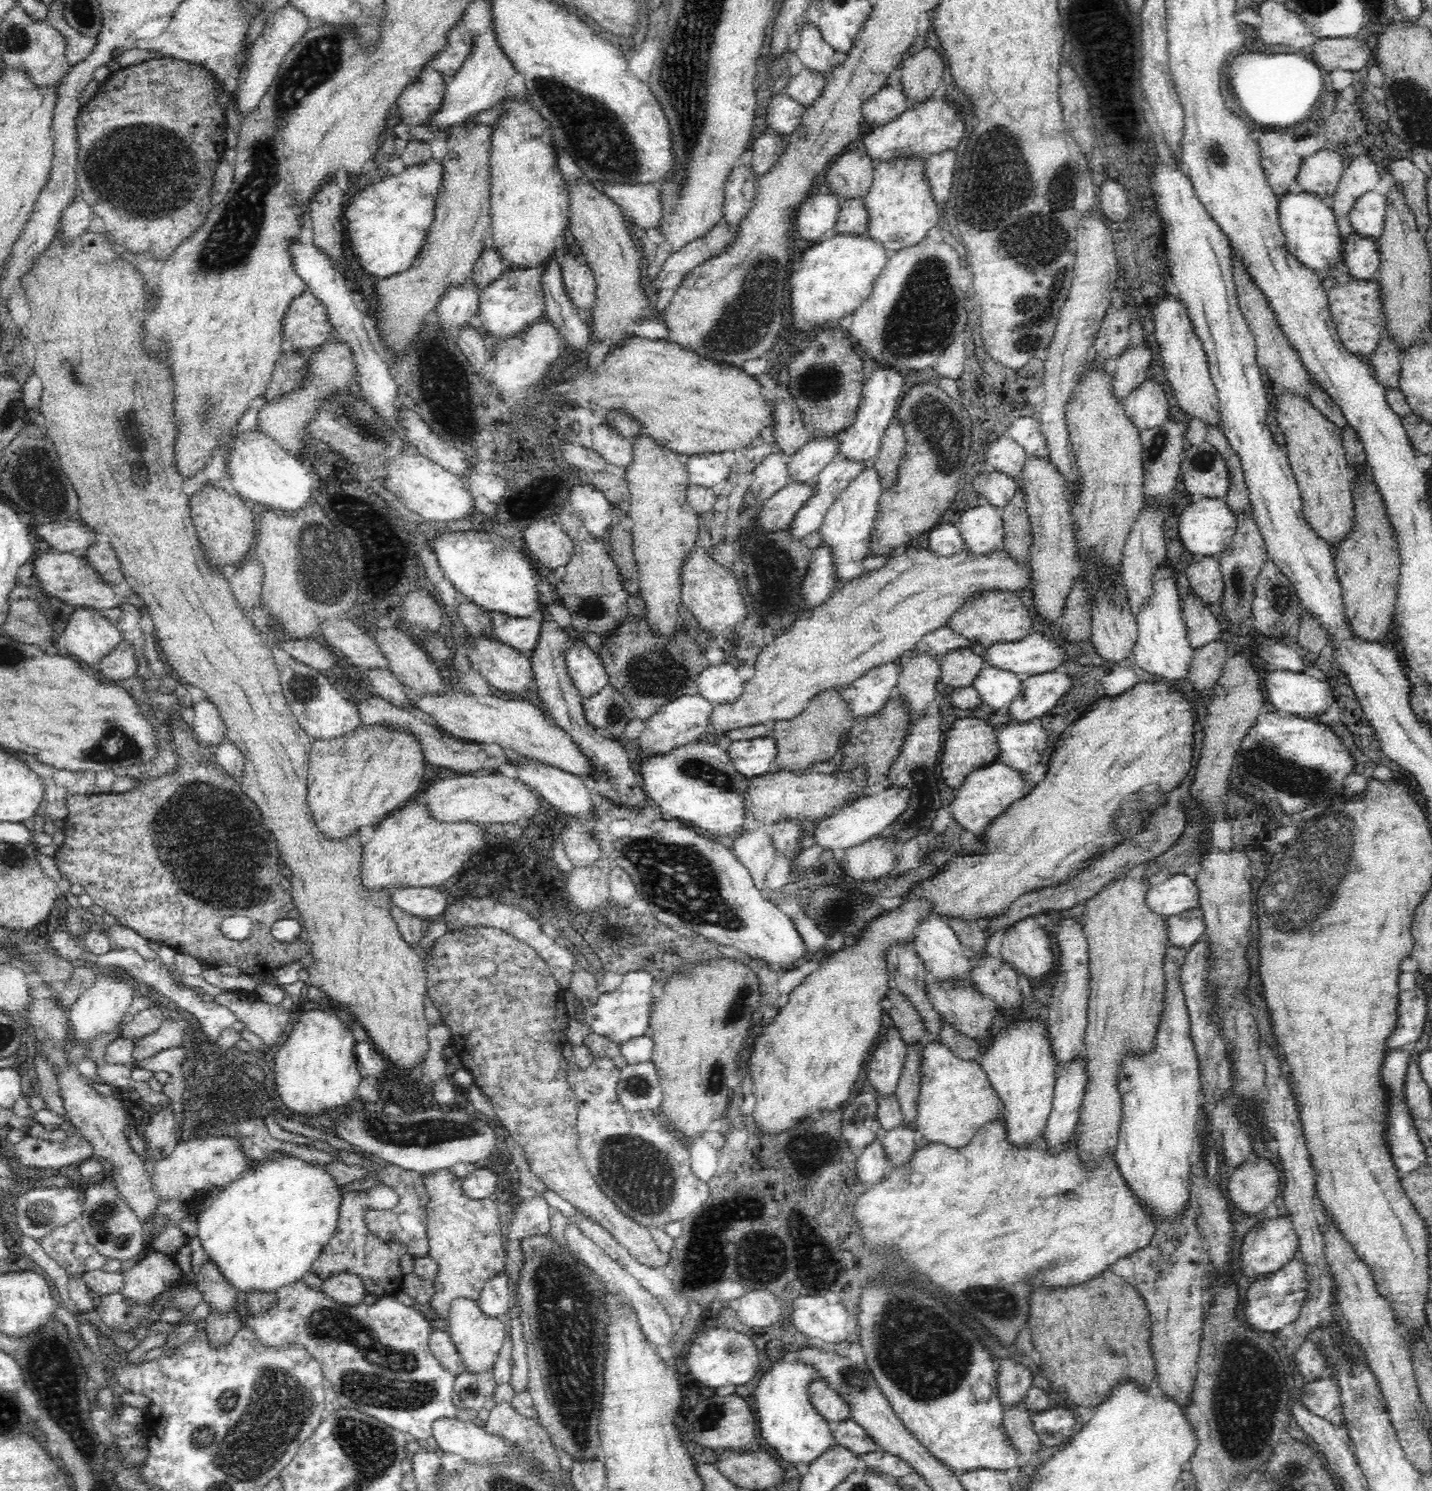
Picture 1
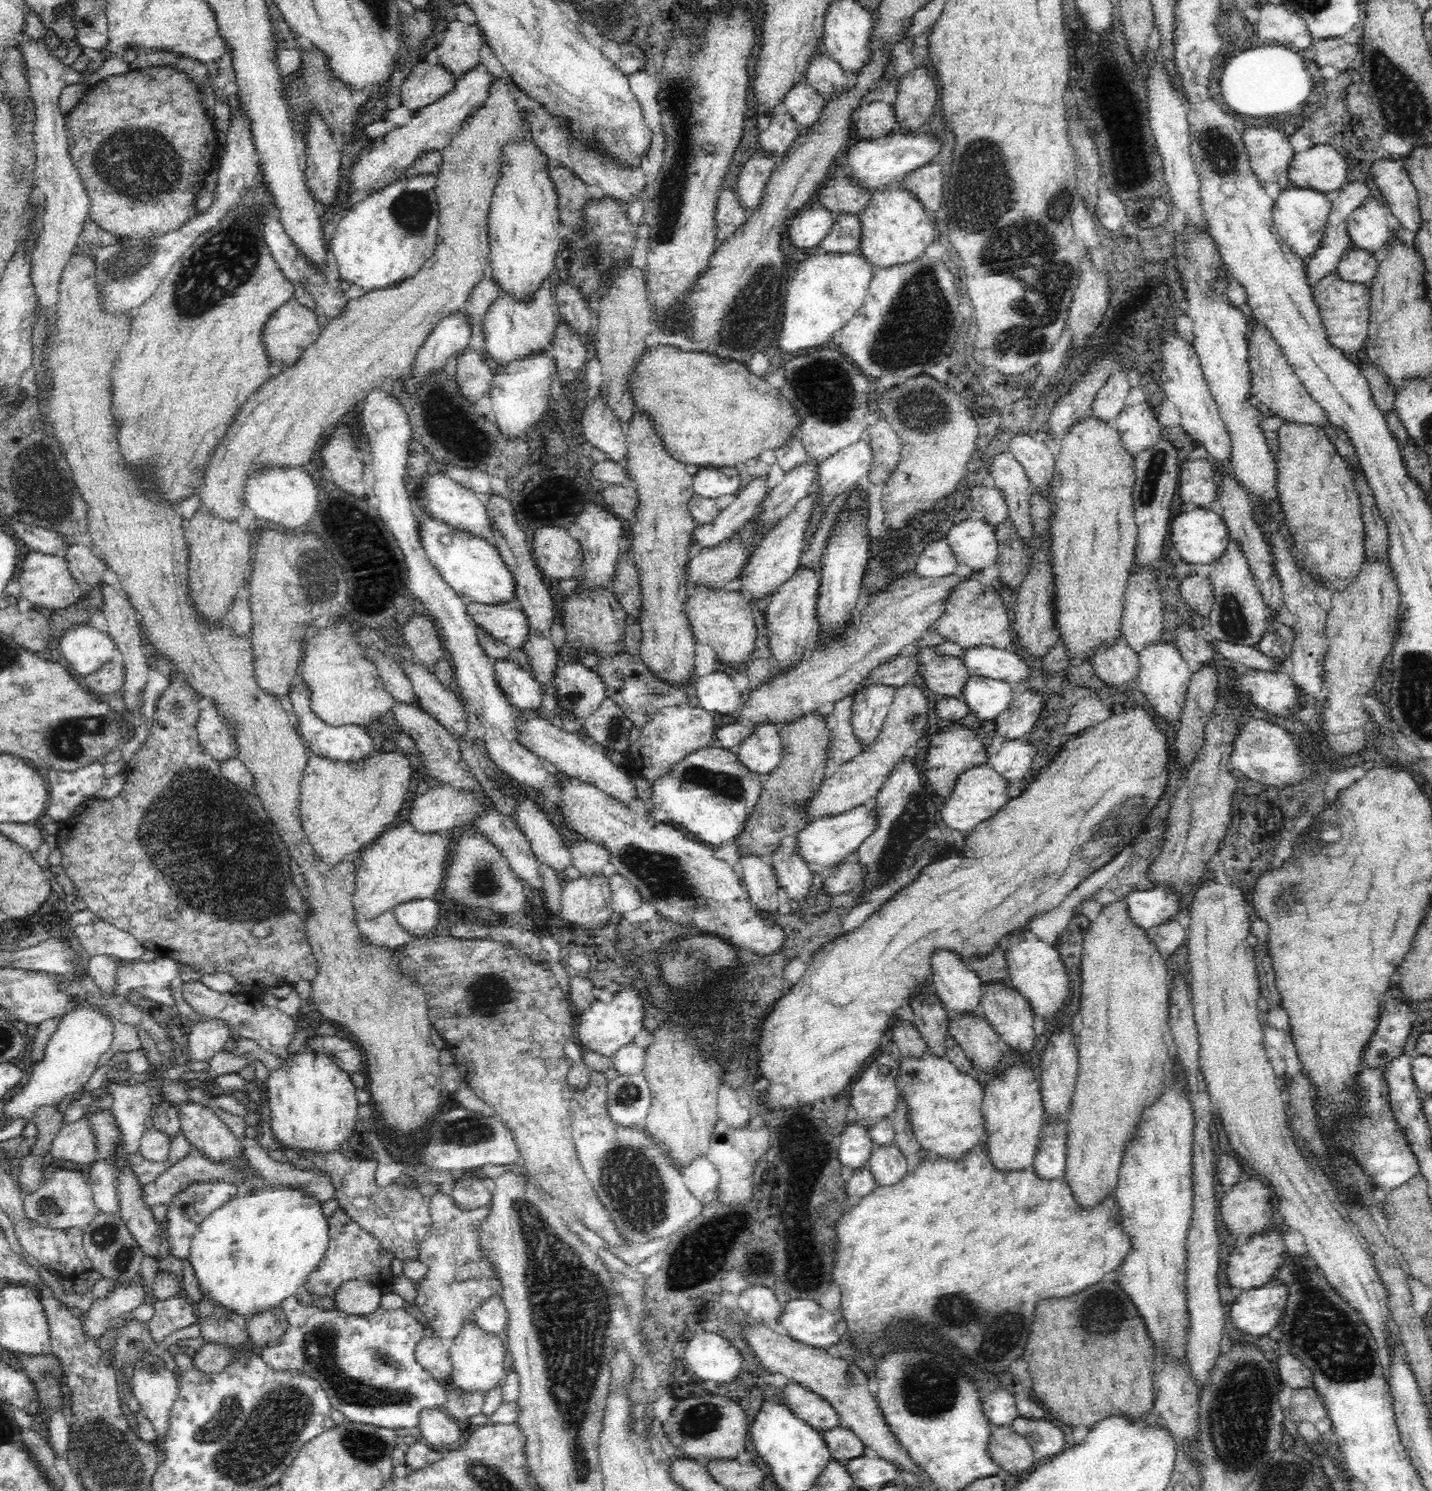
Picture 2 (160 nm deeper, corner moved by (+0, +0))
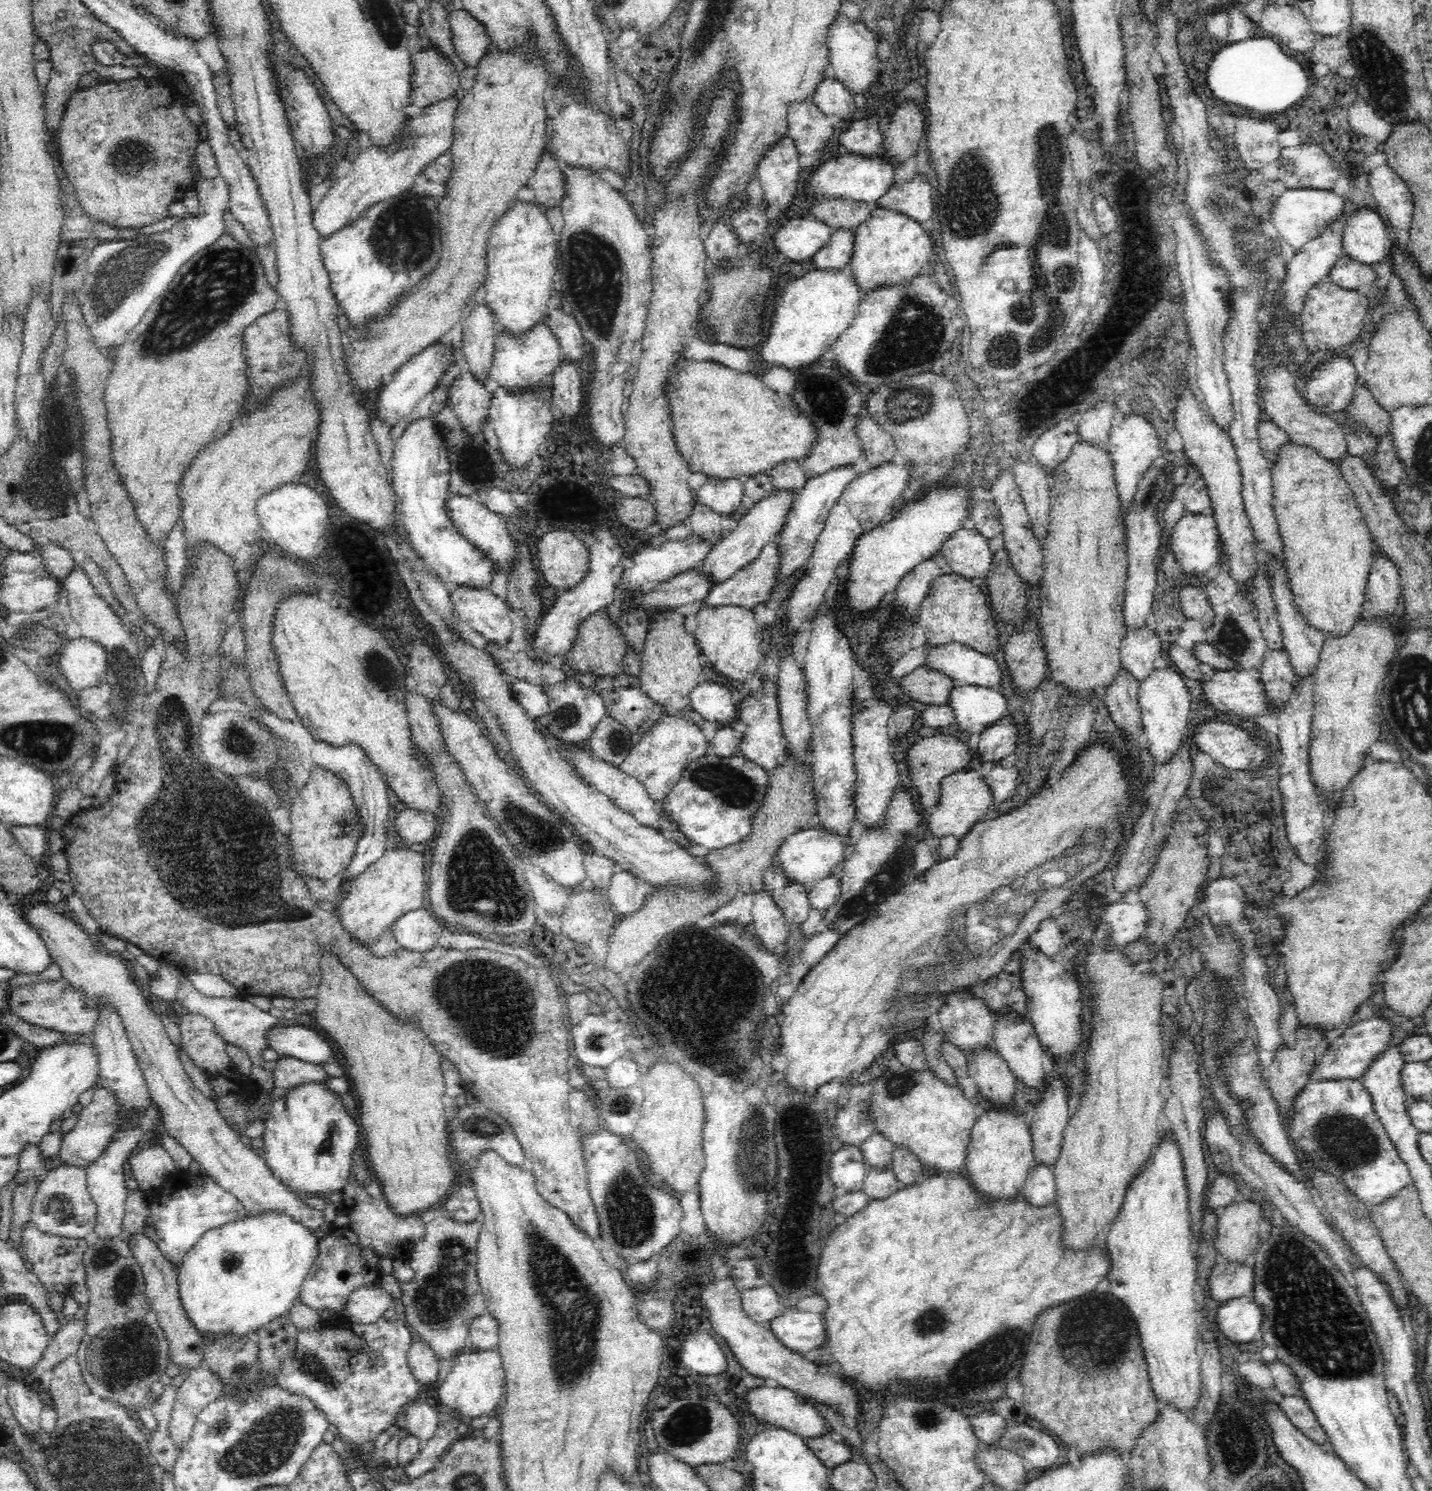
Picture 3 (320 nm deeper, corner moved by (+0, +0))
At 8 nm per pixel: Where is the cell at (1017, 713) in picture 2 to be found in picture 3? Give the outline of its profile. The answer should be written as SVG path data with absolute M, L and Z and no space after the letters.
M1005 714L992 726L985 728L978 742L978 758L980 762L993 763L1006 759L1016 744L1020 742L1020 726L1016 716Z

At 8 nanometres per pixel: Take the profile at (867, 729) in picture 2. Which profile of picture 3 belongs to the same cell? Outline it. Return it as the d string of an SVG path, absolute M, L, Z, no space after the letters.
M877 700L852 718L853 759L856 788L854 790L855 818L863 826L878 823L886 810L887 800L900 784L896 764L890 754L892 706L886 700Z

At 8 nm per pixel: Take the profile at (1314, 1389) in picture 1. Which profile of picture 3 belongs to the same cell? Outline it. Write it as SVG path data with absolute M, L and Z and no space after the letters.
M1284 1395L1278 1404L1286 1412L1287 1418L1304 1435L1309 1436L1310 1439L1321 1445L1327 1441L1326 1429L1320 1425L1320 1421L1318 1421L1304 1395Z

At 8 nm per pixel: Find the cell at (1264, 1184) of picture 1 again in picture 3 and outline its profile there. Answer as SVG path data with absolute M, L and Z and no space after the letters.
M1236 1198L1218 1212L1216 1248L1221 1258L1246 1261L1259 1242L1258 1224L1264 1218L1264 1208L1256 1200Z

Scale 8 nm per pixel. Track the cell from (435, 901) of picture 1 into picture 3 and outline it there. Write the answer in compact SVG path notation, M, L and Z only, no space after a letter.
M428 905L400 915L390 926L401 948L416 951L434 948L442 928L442 920L434 915Z

